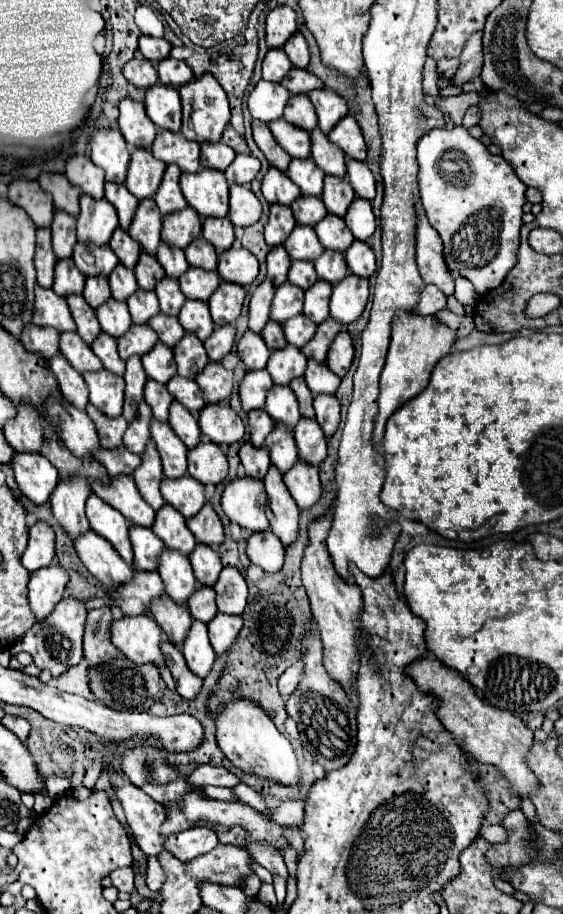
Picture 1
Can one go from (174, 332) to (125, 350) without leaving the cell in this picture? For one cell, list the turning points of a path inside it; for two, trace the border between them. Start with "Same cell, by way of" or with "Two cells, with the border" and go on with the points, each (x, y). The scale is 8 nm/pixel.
Two cells, with the border (148, 324), (149, 327), (151, 327), (151, 329), (153, 329), (153, 331), (157, 333), (159, 342)

